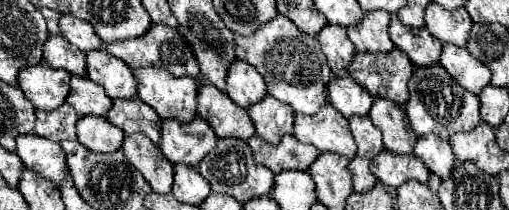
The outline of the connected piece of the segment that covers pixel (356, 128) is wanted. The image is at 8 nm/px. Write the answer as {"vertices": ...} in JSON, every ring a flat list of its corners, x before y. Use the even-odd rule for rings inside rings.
{"vertices":[[350,117,350,131,358,145,354,159,348,163,350,173,354,175,354,191,370,191,376,177,370,173,370,161,384,149,382,133,372,125,370,117]]}

